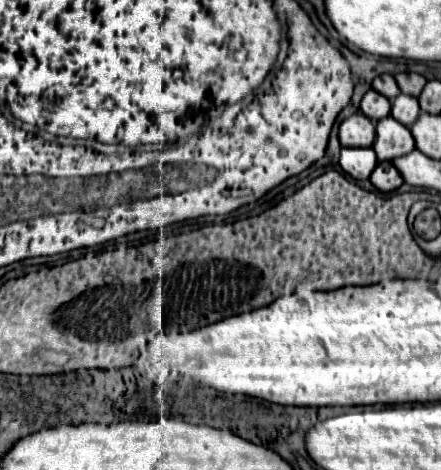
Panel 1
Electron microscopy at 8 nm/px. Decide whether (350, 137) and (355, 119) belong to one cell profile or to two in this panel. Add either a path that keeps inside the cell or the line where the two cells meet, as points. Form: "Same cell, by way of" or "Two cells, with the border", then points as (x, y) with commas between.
Same cell, by way of (353, 141), (356, 133)

